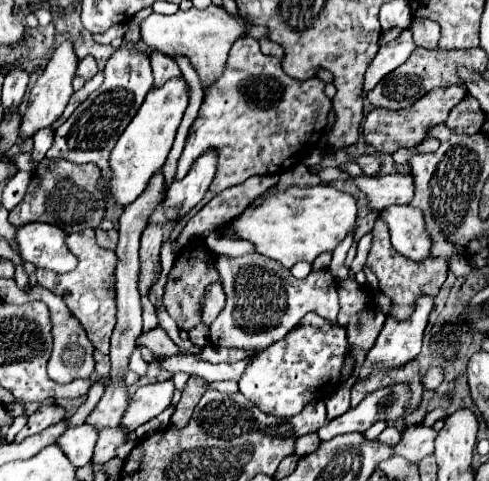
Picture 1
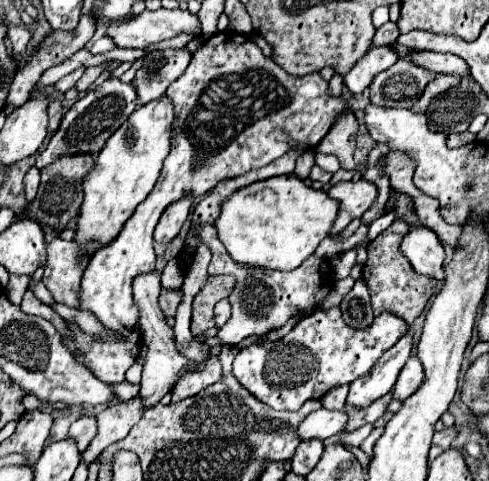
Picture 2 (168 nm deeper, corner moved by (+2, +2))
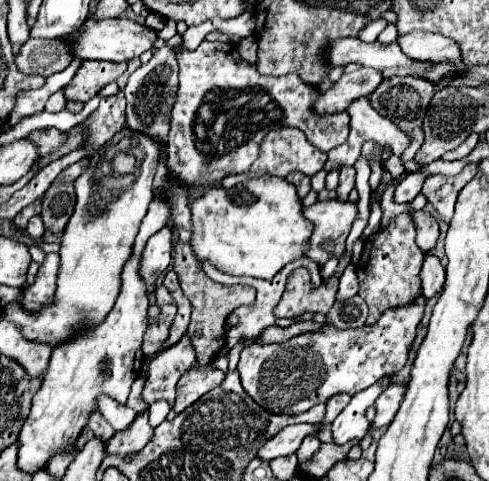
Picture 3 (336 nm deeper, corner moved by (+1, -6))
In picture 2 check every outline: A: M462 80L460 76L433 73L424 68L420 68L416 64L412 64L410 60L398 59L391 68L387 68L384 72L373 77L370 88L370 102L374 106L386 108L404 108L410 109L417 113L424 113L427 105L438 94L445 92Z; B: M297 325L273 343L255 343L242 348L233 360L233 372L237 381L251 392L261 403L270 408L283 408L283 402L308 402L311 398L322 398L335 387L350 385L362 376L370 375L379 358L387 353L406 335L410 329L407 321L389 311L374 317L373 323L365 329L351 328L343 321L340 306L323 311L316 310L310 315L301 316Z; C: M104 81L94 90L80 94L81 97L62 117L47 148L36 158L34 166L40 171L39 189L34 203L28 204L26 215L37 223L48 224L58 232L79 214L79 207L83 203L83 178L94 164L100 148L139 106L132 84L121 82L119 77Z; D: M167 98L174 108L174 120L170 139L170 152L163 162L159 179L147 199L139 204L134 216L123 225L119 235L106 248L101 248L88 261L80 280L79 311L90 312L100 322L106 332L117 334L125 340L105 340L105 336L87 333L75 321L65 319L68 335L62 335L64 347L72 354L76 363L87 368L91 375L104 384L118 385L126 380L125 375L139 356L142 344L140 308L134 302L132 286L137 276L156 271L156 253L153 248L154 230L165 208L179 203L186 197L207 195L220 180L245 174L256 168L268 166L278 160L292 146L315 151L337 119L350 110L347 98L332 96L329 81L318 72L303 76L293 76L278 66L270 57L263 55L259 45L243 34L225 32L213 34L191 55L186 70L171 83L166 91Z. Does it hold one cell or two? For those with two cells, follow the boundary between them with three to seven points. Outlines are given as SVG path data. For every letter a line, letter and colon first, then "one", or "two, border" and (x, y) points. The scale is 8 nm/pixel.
A: two, border (436, 73), (424, 87), (419, 99), (409, 108)
B: one
C: two, border (94, 156), (90, 153), (63, 155), (39, 170)
D: one

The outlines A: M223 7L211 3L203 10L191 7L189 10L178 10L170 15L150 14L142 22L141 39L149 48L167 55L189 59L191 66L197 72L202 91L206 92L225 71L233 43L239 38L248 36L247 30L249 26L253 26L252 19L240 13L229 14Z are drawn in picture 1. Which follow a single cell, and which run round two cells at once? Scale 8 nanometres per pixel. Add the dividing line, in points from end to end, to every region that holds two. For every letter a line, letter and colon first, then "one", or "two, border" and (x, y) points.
A: one

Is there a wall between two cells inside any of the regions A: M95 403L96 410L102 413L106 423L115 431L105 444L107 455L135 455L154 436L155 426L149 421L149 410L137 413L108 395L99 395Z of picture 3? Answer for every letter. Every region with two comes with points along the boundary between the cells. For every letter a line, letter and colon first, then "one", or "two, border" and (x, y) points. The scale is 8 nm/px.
A: two, border (137, 413), (125, 430), (115, 431)

